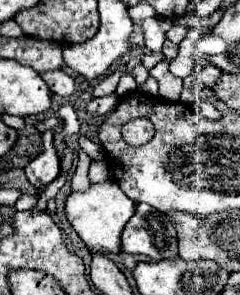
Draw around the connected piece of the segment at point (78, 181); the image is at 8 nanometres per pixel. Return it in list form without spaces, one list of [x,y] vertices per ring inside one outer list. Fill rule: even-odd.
[[[79,149],[77,153],[77,167],[75,167],[75,173],[73,173],[73,179],[71,179],[71,193],[75,191],[85,191],[85,187],[91,183],[89,177],[87,177],[87,169],[91,165],[91,159],[87,157],[87,153],[83,149]]]

